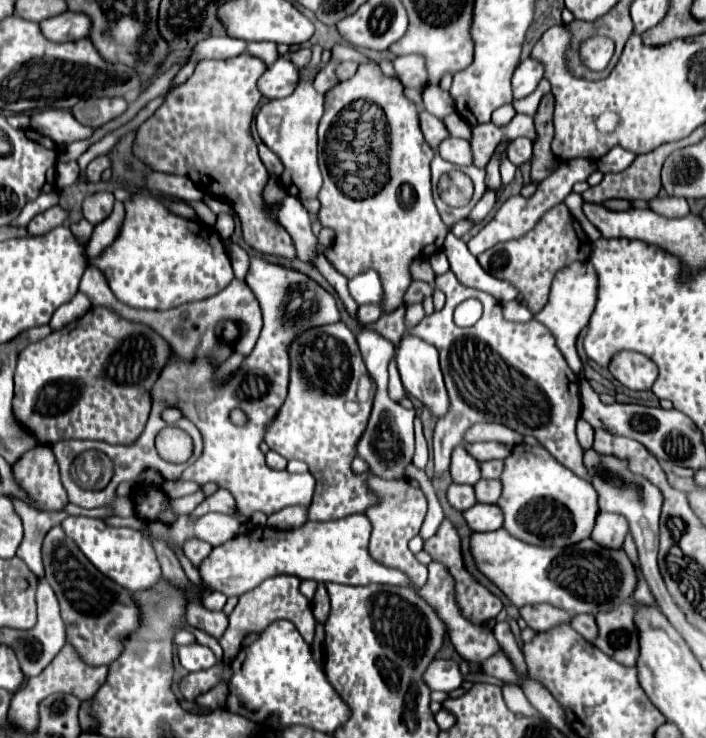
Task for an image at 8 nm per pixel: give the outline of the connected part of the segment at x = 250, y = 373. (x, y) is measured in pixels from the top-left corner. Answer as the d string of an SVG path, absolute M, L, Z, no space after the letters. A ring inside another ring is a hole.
M258 254L250 256L250 268L246 274L246 282L248 282L250 290L256 292L256 298L260 302L262 316L264 316L264 328L260 332L260 338L258 338L254 350L244 358L242 366L230 376L228 382L224 382L222 386L214 386L212 380L216 368L219 367L218 364L212 364L206 358L182 360L182 358L172 356L172 362L168 364L168 370L164 370L164 374L160 376L160 382L156 384L156 390L152 390L151 398L153 402L154 400L166 400L171 406L184 410L184 416L188 420L192 420L200 430L203 438L203 452L196 463L184 472L184 480L194 480L200 486L204 486L206 482L216 482L220 488L232 490L232 494L236 498L236 508L244 516L250 516L256 510L264 510L266 514L272 514L272 512L282 510L286 506L312 502L312 494L314 494L312 474L290 474L288 470L270 468L266 464L265 454L260 449L260 443L262 443L262 436L264 436L264 426L272 420L272 416L278 414L278 410L284 404L286 394L288 394L288 382L290 382L290 354L288 354L288 350L290 350L292 342L298 338L298 334L304 334L310 328L340 322L340 312L336 308L334 296L328 294L312 278L308 278L306 274L302 274L294 268L286 268L286 266L268 262ZM236 406L240 406L244 412L250 412L250 422L242 428L234 426L228 418L230 410Z

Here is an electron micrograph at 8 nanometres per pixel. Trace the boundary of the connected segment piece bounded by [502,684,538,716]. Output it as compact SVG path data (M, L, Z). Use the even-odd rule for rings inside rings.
M506 684L506 686L502 688L502 692L504 692L506 706L508 706L512 712L524 714L524 716L528 716L528 714L536 714L536 716L538 716L538 712L530 706L530 702L528 702L526 696L524 696L524 692L522 692L516 684Z

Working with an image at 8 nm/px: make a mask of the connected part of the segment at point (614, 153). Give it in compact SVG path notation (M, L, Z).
M612 148L608 154L604 154L600 160L598 160L598 170L600 172L604 172L604 174L608 174L608 172L622 172L622 170L626 170L630 164L632 164L632 160L634 160L636 156L630 152L630 150L624 150L624 148Z

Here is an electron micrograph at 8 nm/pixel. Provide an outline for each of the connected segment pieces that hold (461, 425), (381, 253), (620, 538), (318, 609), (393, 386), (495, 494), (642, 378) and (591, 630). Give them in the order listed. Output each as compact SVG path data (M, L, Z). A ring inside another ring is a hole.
M450 270L436 276L436 288L446 294L444 308L432 312L412 328L412 334L420 334L420 338L438 348L440 368L450 396L450 410L438 420L434 430L434 476L448 472L452 446L462 442L468 426L476 422L500 422L524 436L534 436L560 464L588 480L580 462L582 446L576 438L576 420L580 418L578 376L568 368L550 330L536 320L526 324L504 322L500 302L494 296L464 286ZM468 298L478 298L484 314L476 326L458 328L452 314Z
M374 64L360 66L358 72L340 84L336 84L325 95L324 116L322 116L318 130L324 134L332 120L336 118L336 110L342 110L354 100L372 100L378 106L384 106L384 114L390 124L389 133L389 176L388 186L376 196L354 200L348 198L342 190L338 192L336 182L332 180L325 154L319 148L319 167L323 176L323 185L318 200L322 198L322 212L318 212L322 226L336 230L334 244L326 250L326 258L336 266L338 272L342 272L346 278L352 278L352 274L358 274L360 270L376 270L382 278L384 294L388 298L388 306L384 312L400 306L404 290L408 288L408 282L412 282L412 276L408 272L408 266L414 258L426 258L442 250L444 238L448 234L448 226L442 222L430 188L430 154L432 148L422 136L422 130L418 126L418 110L416 104L410 102L402 94L402 82L396 78L388 78L382 74L382 70Z
M610 512L598 514L596 526L592 530L594 542L600 542L602 546L622 546L626 534L628 534L628 522L624 516Z
M320 582L318 588L316 588L316 594L314 594L312 610L314 610L314 618L316 618L318 622L322 622L322 624L324 624L324 618L328 616L328 606L330 606L328 592L326 592L326 586Z
M392 360L390 362L390 382L388 382L388 394L390 394L390 398L394 400L394 402L400 402L400 400L404 400L406 398L406 390L404 390L404 386L402 386L402 382L400 382L400 374L398 374L398 370L396 370L396 362Z
M480 480L476 486L476 498L478 502L486 502L486 504L496 504L500 494L502 494L502 482L500 480Z
M618 354L610 366L612 376L630 390L650 390L658 377L658 368L642 354Z
M578 614L578 616L574 616L572 618L572 628L580 636L584 636L588 642L594 642L596 636L598 636L598 626L596 626L592 614L588 614L588 616L586 614Z

